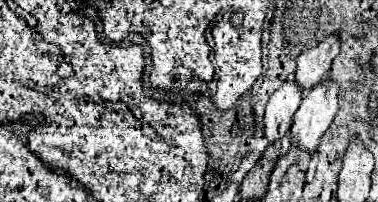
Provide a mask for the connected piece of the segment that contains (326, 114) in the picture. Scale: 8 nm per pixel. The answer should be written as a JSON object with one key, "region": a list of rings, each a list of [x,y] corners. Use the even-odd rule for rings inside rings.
{"region":[[[325,78],[315,90],[309,90],[295,112],[291,126],[291,146],[303,152],[317,152],[321,136],[331,126],[339,106],[337,106],[339,88],[331,78]]]}

